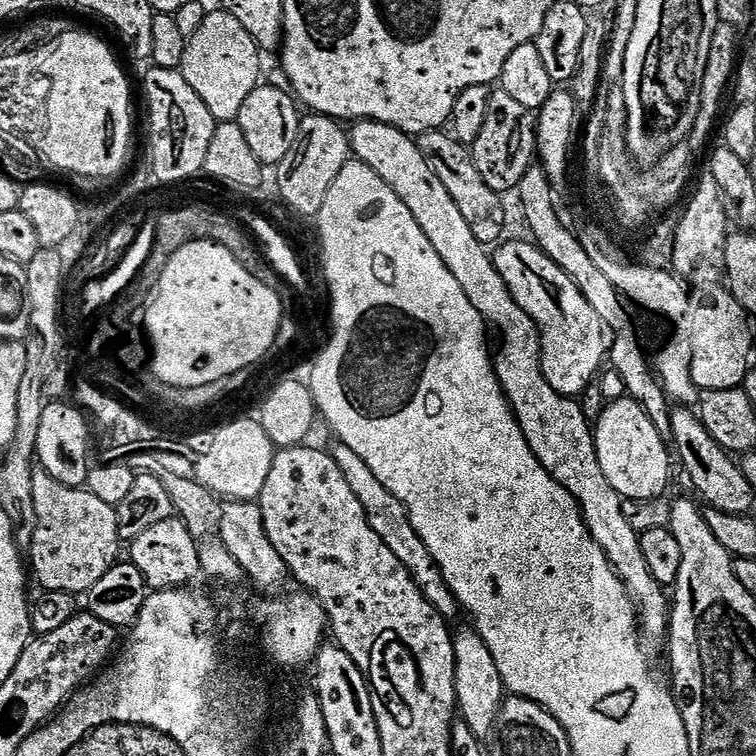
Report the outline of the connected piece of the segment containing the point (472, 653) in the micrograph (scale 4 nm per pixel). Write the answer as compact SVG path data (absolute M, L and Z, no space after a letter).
M467 626L453 635L454 658L456 659L456 707L462 722L470 726L470 730L482 742L487 741L496 731L496 719L500 716L500 707L506 699L506 689L502 682L502 674L498 674L498 662L494 662L494 654L490 654L490 646L480 637L475 627Z

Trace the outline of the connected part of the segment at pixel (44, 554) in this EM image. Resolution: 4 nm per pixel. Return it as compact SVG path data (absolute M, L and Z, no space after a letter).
M37 470L34 474L34 510L38 510L38 530L34 530L34 542L30 549L30 570L39 586L45 592L71 592L86 594L117 562L116 556L122 547L118 534L118 518L113 505L102 502L102 498L94 498L87 487L71 488L56 482L50 474Z

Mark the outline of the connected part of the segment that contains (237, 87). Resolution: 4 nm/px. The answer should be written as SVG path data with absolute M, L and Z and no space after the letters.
M223 10L209 11L207 18L198 26L198 34L188 37L186 54L179 71L184 73L186 82L194 86L194 94L206 102L206 110L216 121L236 120L242 110L242 102L261 83L260 59L262 53L254 38L246 34L242 22L234 14Z

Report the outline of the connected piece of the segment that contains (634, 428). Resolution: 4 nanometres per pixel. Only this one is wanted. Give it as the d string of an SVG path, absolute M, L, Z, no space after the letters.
M625 398L605 403L603 407L604 413L594 420L596 449L598 462L602 462L602 474L606 474L610 486L614 486L614 490L618 490L624 500L661 499L667 493L664 491L672 476L672 464L674 468L666 440L659 436L646 410L638 401Z

